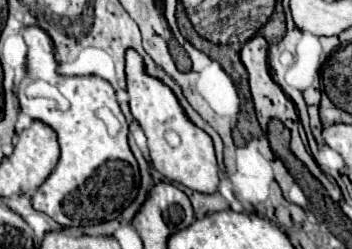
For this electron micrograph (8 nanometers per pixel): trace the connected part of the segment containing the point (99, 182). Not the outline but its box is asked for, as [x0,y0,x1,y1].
[17,26,139,226]

